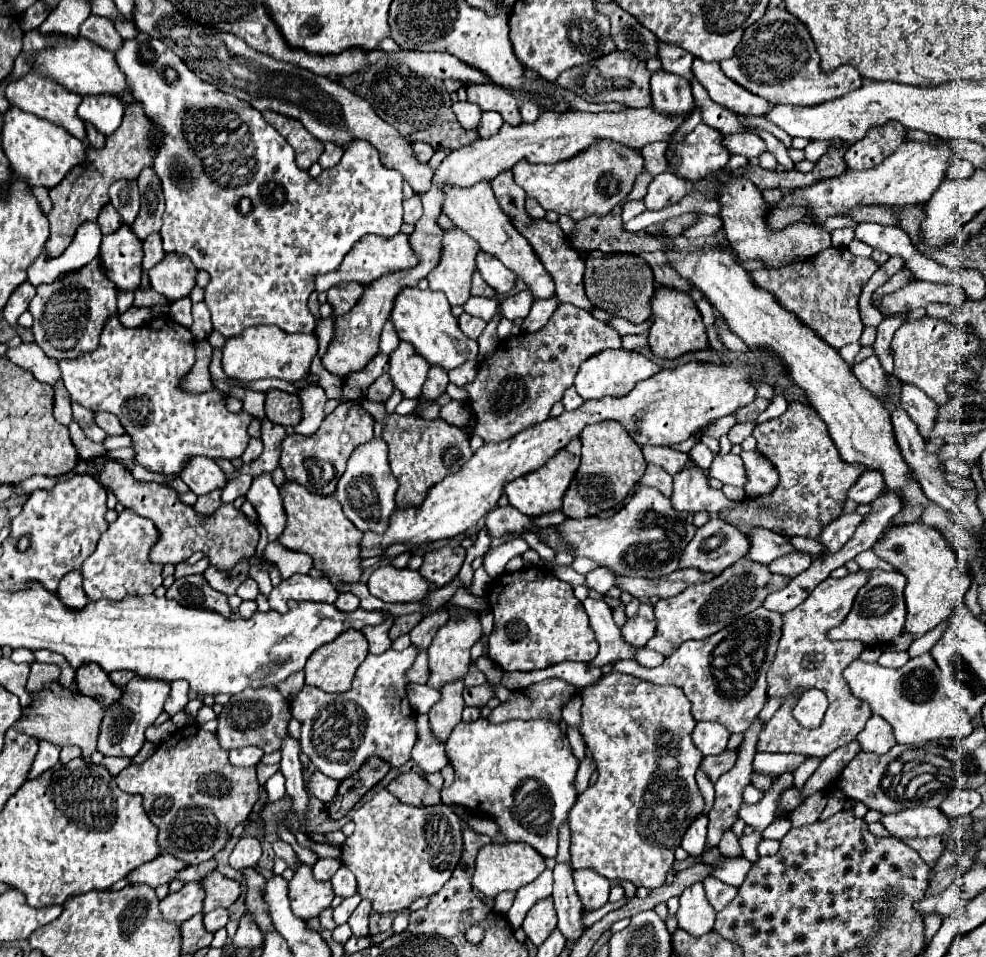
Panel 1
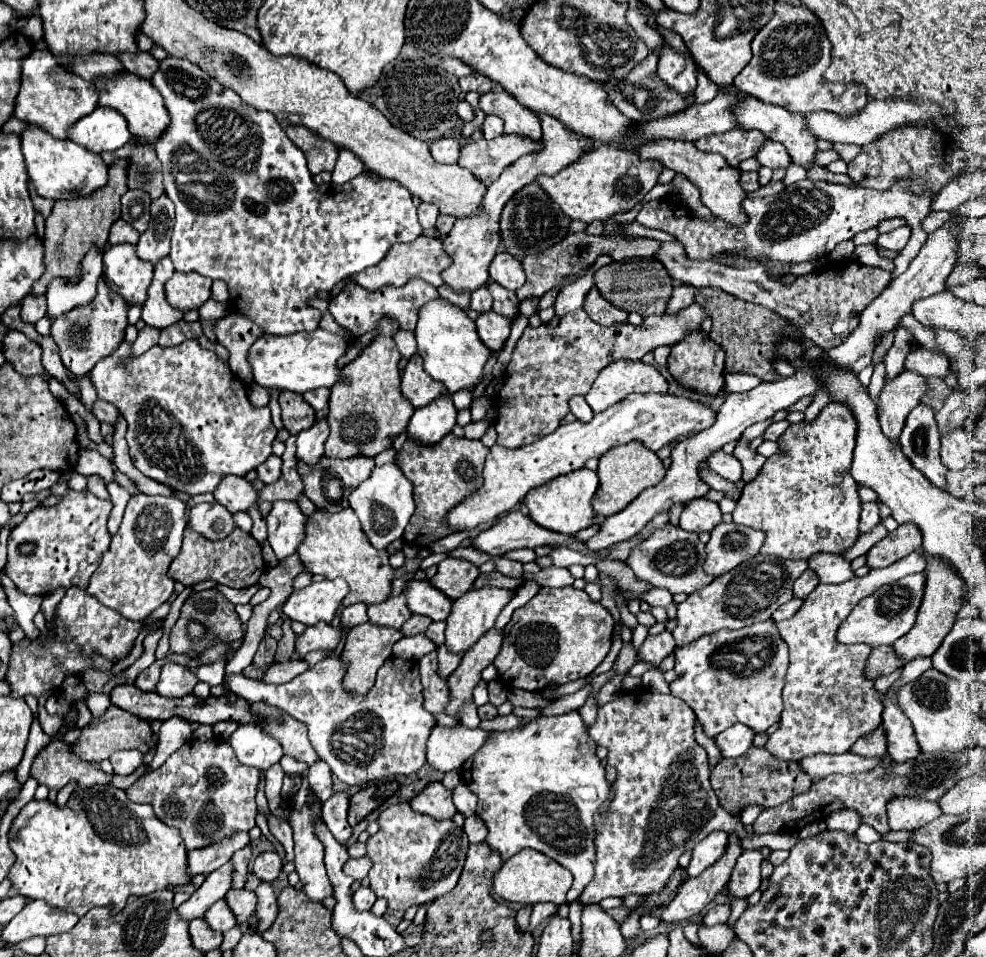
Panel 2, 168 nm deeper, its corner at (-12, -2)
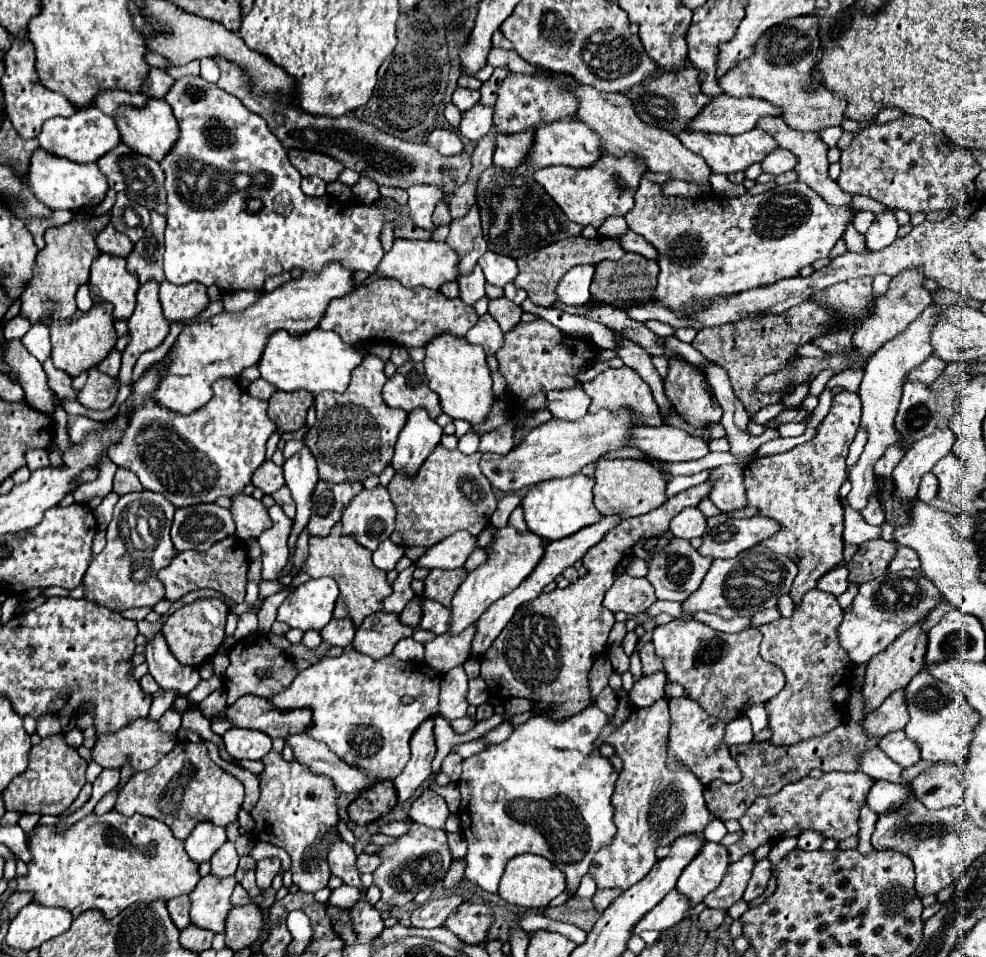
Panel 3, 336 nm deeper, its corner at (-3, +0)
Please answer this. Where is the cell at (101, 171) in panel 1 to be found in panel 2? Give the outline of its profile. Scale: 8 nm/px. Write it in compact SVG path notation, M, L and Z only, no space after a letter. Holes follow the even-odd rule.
M118 159L108 169L108 183L94 191L88 197L74 197L74 199L58 199L50 217L46 219L46 233L44 233L44 247L46 247L46 271L34 283L34 293L46 293L48 283L54 277L68 277L76 279L80 269L80 261L92 245L104 247L108 241L108 231L116 219L120 219L120 197L128 191L128 165L130 161Z

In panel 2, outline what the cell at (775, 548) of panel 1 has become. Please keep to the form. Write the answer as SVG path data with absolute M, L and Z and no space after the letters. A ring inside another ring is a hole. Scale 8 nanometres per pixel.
M814 553L808 559L808 567L818 573L820 583L842 583L848 581L848 577L854 577L850 561L846 561L842 555Z

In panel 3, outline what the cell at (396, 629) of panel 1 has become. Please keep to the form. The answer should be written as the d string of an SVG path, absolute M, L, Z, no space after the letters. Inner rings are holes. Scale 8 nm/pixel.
M415 597L415 599L411 599L409 603L407 603L407 607L403 609L403 613L399 615L399 619L401 619L401 623L405 623L405 625L409 625L409 627L419 627L419 621L421 621L421 599L419 597Z

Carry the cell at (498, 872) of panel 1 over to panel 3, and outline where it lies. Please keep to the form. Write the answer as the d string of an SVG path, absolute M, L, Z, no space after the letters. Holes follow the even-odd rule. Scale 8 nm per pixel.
M519 855L519 859L511 859L505 867L499 885L499 897L517 907L545 909L557 895L565 891L565 885L565 873L557 865L549 863L549 859L537 855Z

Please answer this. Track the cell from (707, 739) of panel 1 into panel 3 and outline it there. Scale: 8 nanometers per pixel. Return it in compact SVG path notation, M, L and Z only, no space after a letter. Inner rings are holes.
M739 717L731 723L727 723L727 731L725 731L727 745L751 743L751 741L753 741L753 729L751 729L751 721L747 717Z

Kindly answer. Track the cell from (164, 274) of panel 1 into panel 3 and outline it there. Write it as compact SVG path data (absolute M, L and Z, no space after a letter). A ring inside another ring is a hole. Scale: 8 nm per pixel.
M169 281L161 283L159 301L163 305L163 315L167 321L193 321L207 305L207 287L199 283L187 285L171 285Z

